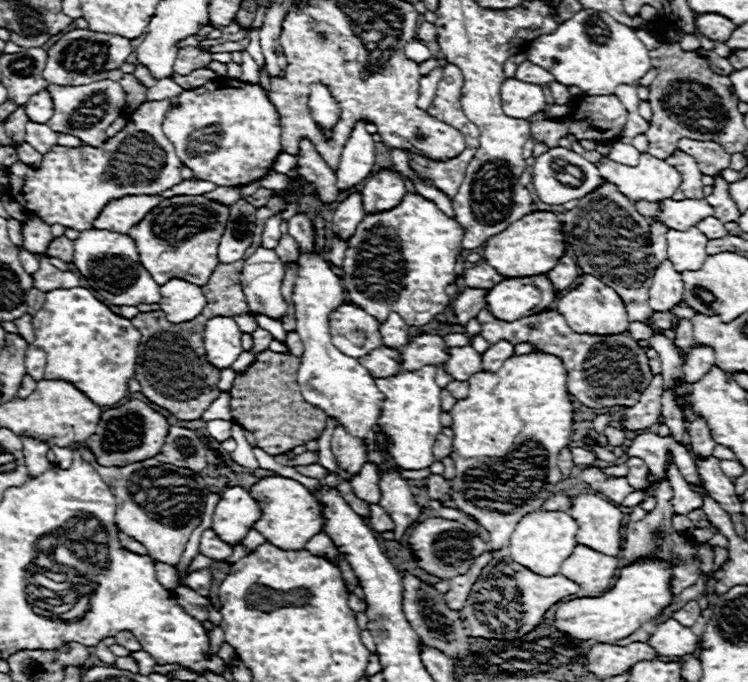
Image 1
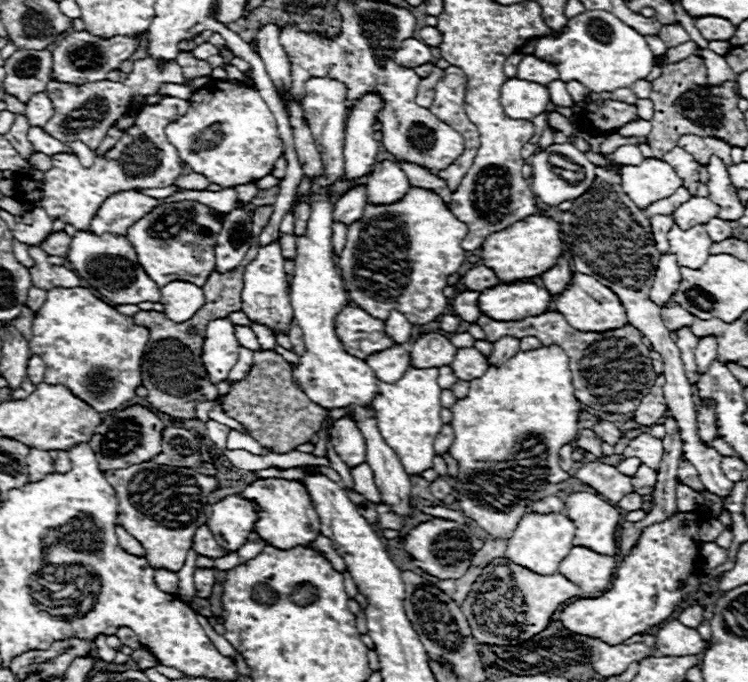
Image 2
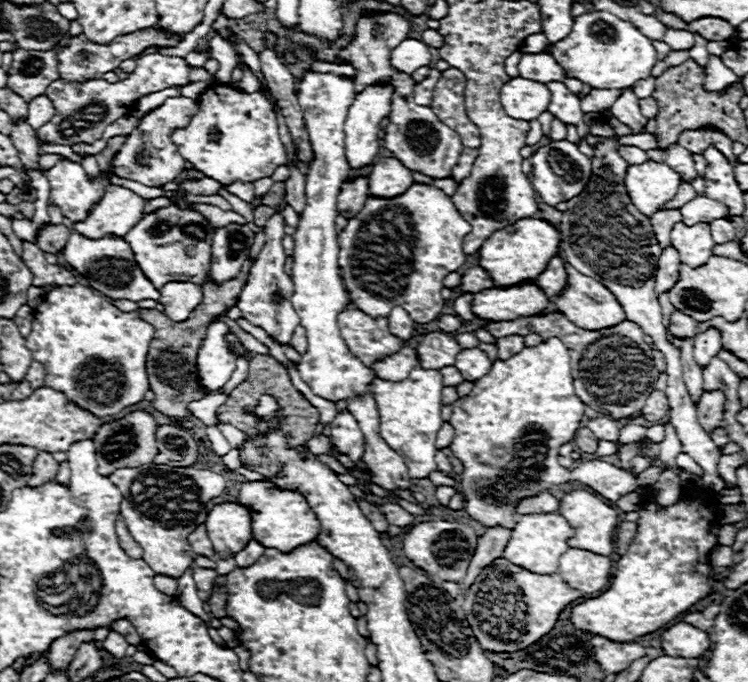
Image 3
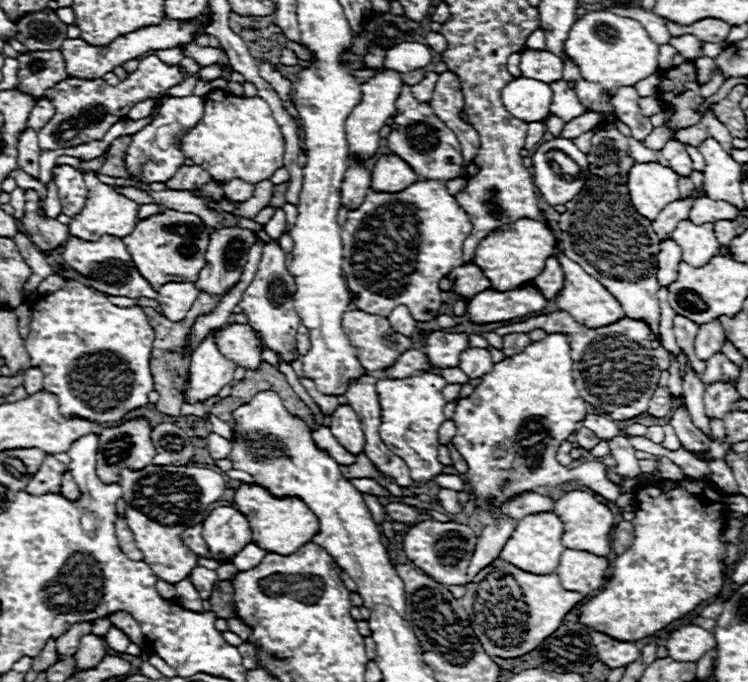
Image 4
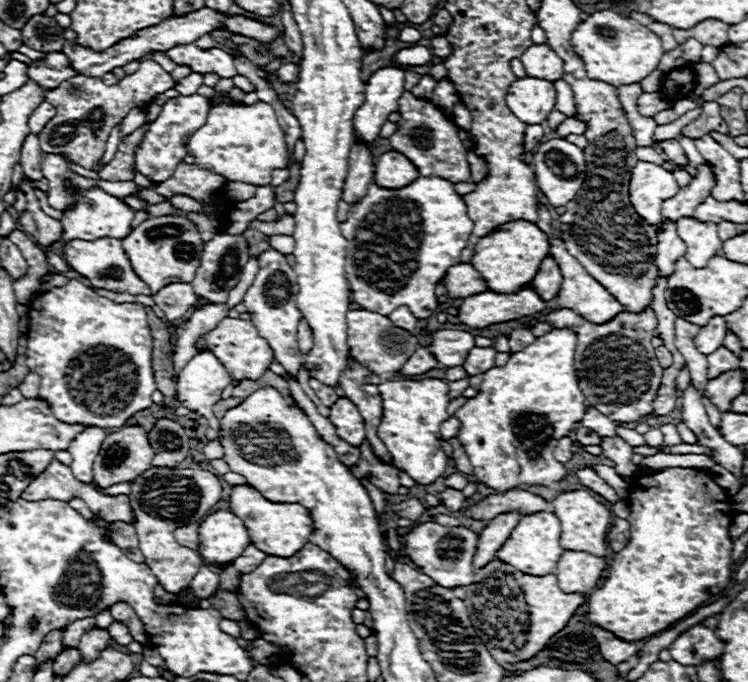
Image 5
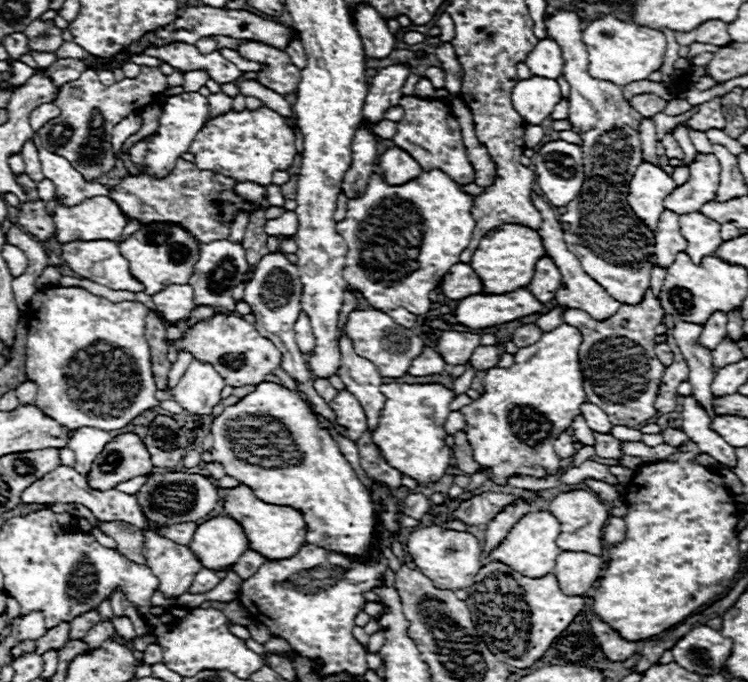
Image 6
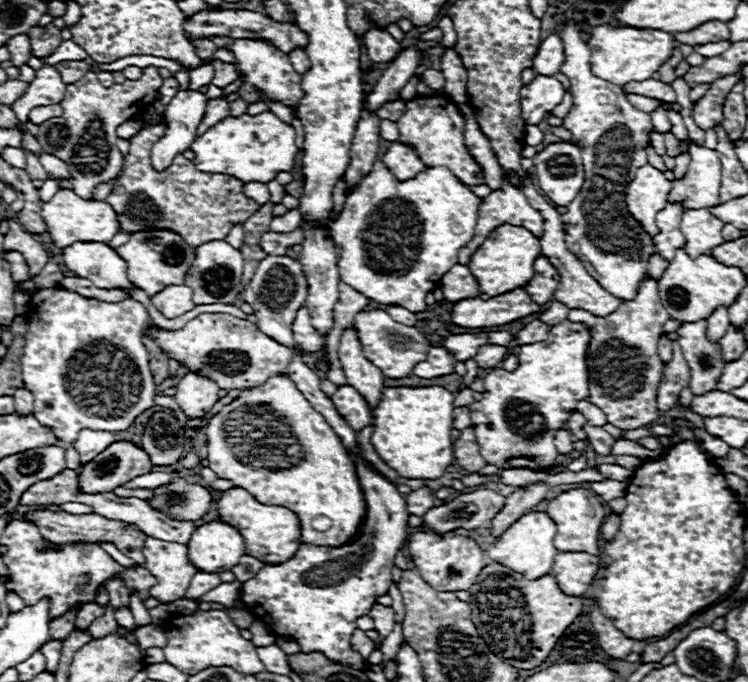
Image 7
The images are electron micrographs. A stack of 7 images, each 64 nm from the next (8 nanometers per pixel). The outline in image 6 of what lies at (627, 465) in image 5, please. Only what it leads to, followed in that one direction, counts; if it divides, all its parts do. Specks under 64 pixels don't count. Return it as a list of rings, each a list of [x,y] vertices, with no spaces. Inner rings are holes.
[[[594,432],[594,436],[596,436],[594,448],[596,448],[596,454],[600,458],[616,458],[616,460],[620,460],[624,456],[622,442],[616,440],[614,436],[610,436],[610,434],[596,434],[596,432]]]

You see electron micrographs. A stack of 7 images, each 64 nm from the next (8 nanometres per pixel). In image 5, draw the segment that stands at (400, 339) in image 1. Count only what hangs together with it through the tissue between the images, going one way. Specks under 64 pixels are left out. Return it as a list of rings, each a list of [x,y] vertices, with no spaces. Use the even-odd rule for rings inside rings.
[[[400,306],[394,312],[390,312],[388,318],[394,322],[394,326],[398,326],[402,330],[408,330],[408,332],[412,332],[416,328],[416,322],[418,322],[406,306]]]

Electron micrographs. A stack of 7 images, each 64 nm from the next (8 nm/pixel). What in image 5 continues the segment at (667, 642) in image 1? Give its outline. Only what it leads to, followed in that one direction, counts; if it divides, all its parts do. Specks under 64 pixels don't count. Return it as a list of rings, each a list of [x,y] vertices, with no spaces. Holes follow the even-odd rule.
[[[696,624],[696,626],[688,628],[686,632],[682,632],[668,646],[668,650],[676,662],[698,666],[704,658],[716,660],[724,650],[724,642],[718,640],[714,630]]]

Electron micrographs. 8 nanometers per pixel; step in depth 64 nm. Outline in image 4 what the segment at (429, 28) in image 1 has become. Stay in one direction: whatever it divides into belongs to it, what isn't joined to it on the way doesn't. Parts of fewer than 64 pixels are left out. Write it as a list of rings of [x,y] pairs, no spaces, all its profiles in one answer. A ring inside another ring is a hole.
[[[428,32],[424,38],[426,38],[426,44],[428,44],[432,50],[436,50],[436,52],[440,52],[440,50],[446,48],[446,40],[444,40],[442,34],[438,34],[438,32]]]

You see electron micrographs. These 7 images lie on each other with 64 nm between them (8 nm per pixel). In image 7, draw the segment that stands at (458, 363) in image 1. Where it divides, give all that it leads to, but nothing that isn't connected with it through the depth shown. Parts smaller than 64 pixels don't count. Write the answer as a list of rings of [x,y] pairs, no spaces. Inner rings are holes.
[[[486,344],[478,350],[474,360],[478,362],[480,368],[496,368],[506,356],[510,354],[510,348],[506,346],[496,346],[496,344]]]

